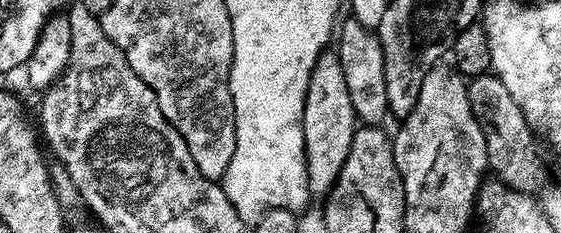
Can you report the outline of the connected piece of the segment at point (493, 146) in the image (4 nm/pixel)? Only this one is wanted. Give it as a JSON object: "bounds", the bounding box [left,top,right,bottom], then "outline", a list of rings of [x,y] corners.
{"bounds":[468,74,540,190],"outline":[[[493,74],[477,76],[469,83],[468,101],[484,131],[488,166],[495,179],[509,186],[532,190],[540,180],[540,156],[536,153],[536,140],[532,137],[533,129],[523,116],[518,103],[514,102],[509,91]]]}

